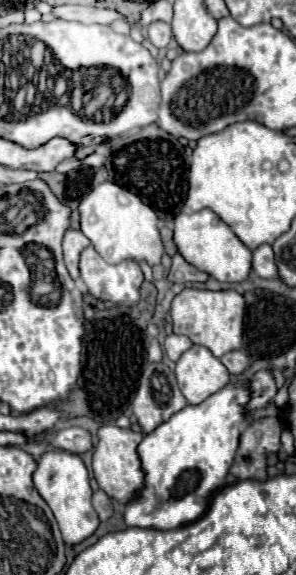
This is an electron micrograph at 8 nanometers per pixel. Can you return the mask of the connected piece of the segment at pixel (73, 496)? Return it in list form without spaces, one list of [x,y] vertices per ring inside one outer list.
[[[59,449],[43,453],[37,459],[33,483],[35,483],[35,489],[39,491],[39,495],[51,507],[51,511],[59,523],[63,541],[67,545],[77,545],[95,533],[95,529],[99,527],[99,517],[95,515],[95,509],[91,505],[93,491],[89,485],[89,471],[79,455],[69,453],[69,451],[59,451]]]

